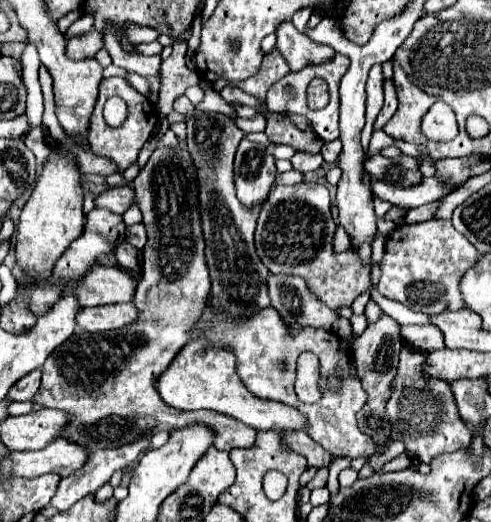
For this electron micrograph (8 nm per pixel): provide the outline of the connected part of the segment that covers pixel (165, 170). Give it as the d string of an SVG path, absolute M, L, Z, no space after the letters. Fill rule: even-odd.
M159 146L133 180L133 190L149 236L143 248L143 278L135 294L139 322L123 330L95 334L77 328L43 364L41 388L33 402L67 412L71 426L67 426L63 438L79 442L89 450L123 446L125 438L137 438L141 430L155 430L159 426L173 430L189 422L209 424L217 432L215 448L219 450L249 448L257 438L253 428L213 410L175 410L159 398L155 384L159 374L169 368L179 350L191 340L191 328L201 318L211 292L197 198L197 168L189 150Z

